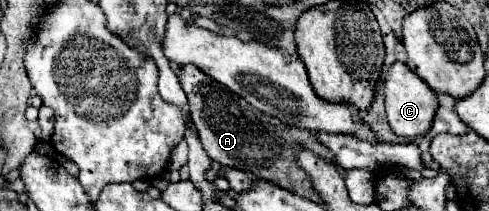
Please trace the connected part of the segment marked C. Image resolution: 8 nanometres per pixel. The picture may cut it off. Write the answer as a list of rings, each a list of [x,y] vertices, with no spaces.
[[[396,62],[390,68],[390,72],[386,74],[384,86],[386,86],[384,88],[384,94],[386,94],[386,114],[388,114],[388,122],[390,122],[392,130],[398,136],[404,136],[404,138],[424,136],[430,130],[434,114],[436,114],[436,108],[438,108],[438,98],[430,90],[430,86],[426,86],[424,80],[418,74],[414,74],[402,62]]]

